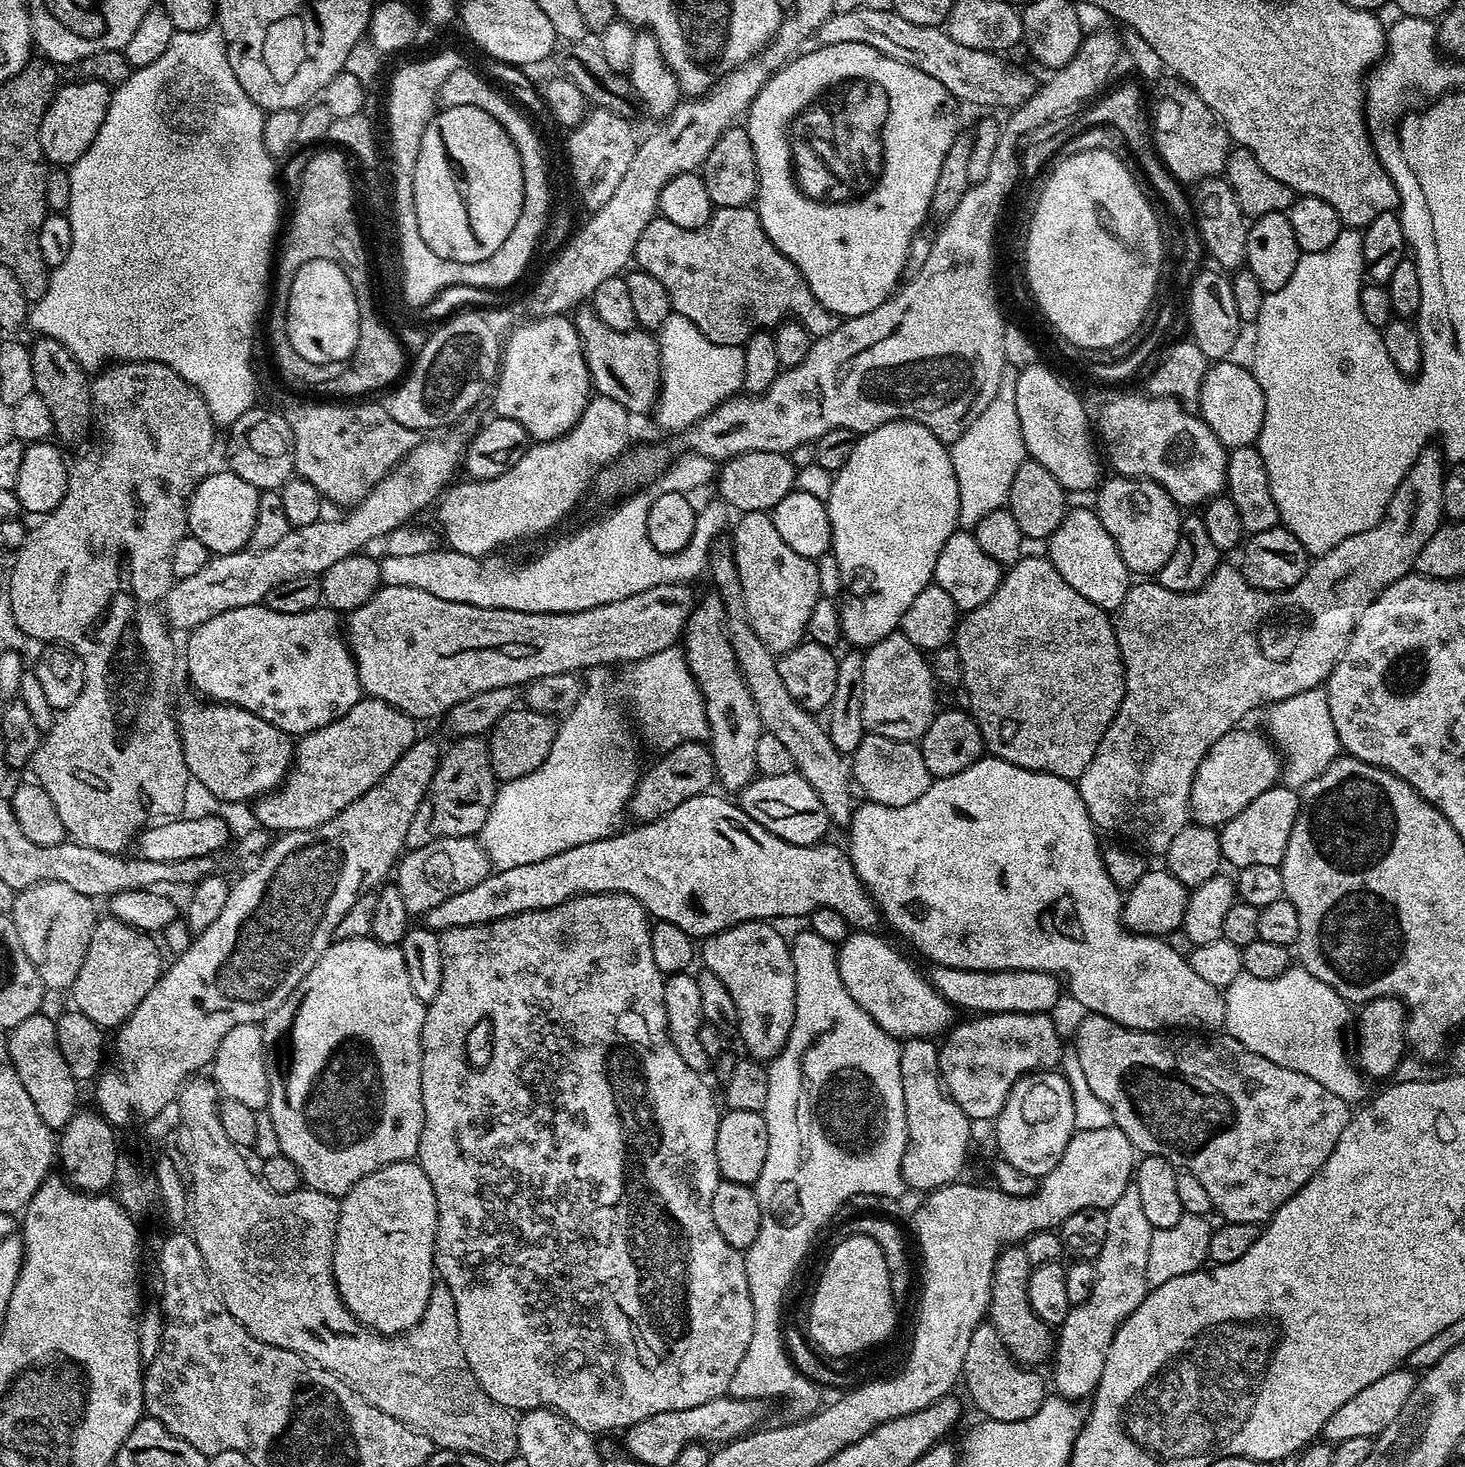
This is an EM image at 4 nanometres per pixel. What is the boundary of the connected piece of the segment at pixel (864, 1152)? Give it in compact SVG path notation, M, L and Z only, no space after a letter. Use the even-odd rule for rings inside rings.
M804 930L796 937L791 937L790 947L792 950L792 961L794 962L794 970L796 971L796 1017L794 1018L794 1026L790 1030L790 1038L786 1042L786 1046L776 1056L775 1060L767 1065L768 1077L770 1078L770 1091L766 1098L766 1106L764 1107L764 1121L766 1122L766 1134L768 1135L768 1149L766 1150L766 1163L762 1166L762 1174L754 1185L756 1190L756 1197L760 1203L762 1210L762 1226L758 1230L758 1238L754 1238L754 1246L750 1246L744 1252L744 1261L746 1262L746 1278L750 1282L750 1302L754 1302L754 1334L750 1338L750 1346L746 1346L746 1355L742 1357L742 1362L738 1362L738 1370L734 1370L734 1378L730 1382L728 1392L733 1396L737 1396L740 1400L755 1400L757 1402L764 1402L767 1396L785 1396L788 1400L793 1400L796 1404L812 1404L816 1400L816 1392L818 1392L817 1385L812 1381L807 1380L802 1376L798 1369L792 1365L792 1360L788 1357L788 1349L786 1347L786 1339L784 1340L784 1332L780 1329L780 1315L784 1312L784 1295L788 1292L788 1287L792 1284L792 1279L796 1276L796 1267L804 1260L804 1255L808 1252L808 1247L812 1244L812 1239L823 1230L828 1224L828 1219L847 1202L851 1196L900 1196L906 1192L906 1185L904 1182L904 1175L902 1174L902 1158L906 1154L906 1146L908 1145L908 1127L906 1126L906 1102L902 1098L902 1070L900 1069L900 1045L901 1041L890 1035L886 1030L882 1030L882 1026L878 1026L878 1022L874 1022L870 1018L870 1014L866 1014L866 1010L862 1010L862 1006L858 1006L858 1002L854 1002L854 998L850 998L850 994L846 990L846 986L840 977L838 970L838 962L836 961L836 954L838 951L837 945L826 942L826 938L818 938L818 934L814 934L811 930Z

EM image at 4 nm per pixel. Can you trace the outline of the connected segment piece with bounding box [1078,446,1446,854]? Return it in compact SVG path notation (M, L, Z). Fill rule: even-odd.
M1439 447L1423 448L1418 454L1414 466L1410 466L1406 478L1402 478L1398 490L1394 490L1387 508L1384 509L1384 517L1370 530L1366 530L1362 534L1354 534L1350 538L1338 542L1338 546L1334 546L1328 552L1315 557L1308 565L1308 573L1297 584L1287 588L1285 592L1263 592L1257 588L1251 588L1244 575L1240 573L1239 567L1232 565L1231 568L1228 562L1221 562L1214 570L1212 577L1198 592L1171 592L1161 586L1159 582L1136 582L1140 584L1133 583L1129 587L1122 606L1114 616L1116 641L1124 663L1122 706L1118 706L1118 714L1114 714L1102 742L1098 742L1098 750L1094 754L1094 758L1090 758L1090 766L1086 766L1086 770L1078 781L1082 802L1086 802L1086 810L1090 814L1093 824L1101 833L1113 832L1116 836L1125 836L1126 839L1133 840L1137 844L1137 846L1135 845L1137 849L1143 850L1145 853L1163 854L1168 849L1170 842L1174 842L1174 834L1178 834L1178 830L1182 830L1190 823L1188 810L1190 786L1206 750L1210 750L1210 746L1214 746L1214 742L1218 742L1218 738L1222 738L1222 734L1237 727L1243 721L1240 719L1247 712L1252 712L1255 708L1260 707L1263 709L1265 705L1271 706L1278 700L1288 700L1291 696L1297 696L1311 688L1321 687L1327 681L1328 675L1334 670L1336 663L1342 658L1350 634L1354 630L1354 626L1358 626L1358 618L1362 618L1362 614L1366 614L1366 606L1370 606L1374 602L1374 598L1378 598L1378 594L1382 594L1382 590L1386 590L1386 586L1398 582L1398 578L1409 575L1415 569L1418 554L1422 554L1422 546L1426 546L1426 542L1430 542L1430 538L1434 538L1434 534L1445 519L1442 506L1445 471L1446 461Z

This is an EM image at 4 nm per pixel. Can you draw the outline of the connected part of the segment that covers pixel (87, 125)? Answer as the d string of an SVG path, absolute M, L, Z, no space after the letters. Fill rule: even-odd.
M77 79L76 84L57 87L56 97L46 110L40 127L40 145L44 151L44 159L52 166L70 166L94 142L94 134L98 134L98 126L102 126L102 118L106 118L106 110L110 106L113 89L97 80Z

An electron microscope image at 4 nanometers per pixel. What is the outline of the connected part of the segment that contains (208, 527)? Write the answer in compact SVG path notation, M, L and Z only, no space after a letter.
M231 470L224 472L209 471L204 481L192 492L192 499L188 502L188 531L191 536L198 538L202 546L206 546L209 554L225 556L231 552L242 552L248 548L248 539L254 530L254 518L258 518L258 502L261 489L255 488L246 478L238 478Z

